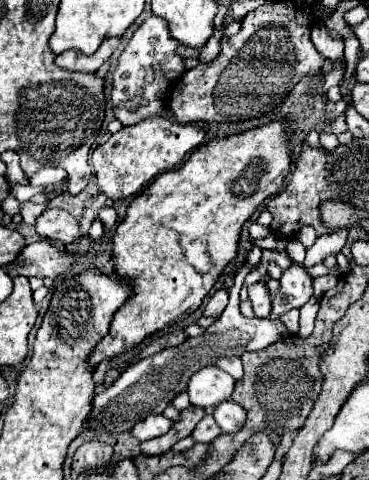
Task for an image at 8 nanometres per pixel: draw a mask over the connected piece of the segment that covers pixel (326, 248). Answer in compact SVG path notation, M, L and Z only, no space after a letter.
M343 229L332 234L325 234L317 237L315 243L306 251L304 259L304 266L307 268L321 263L323 259L333 254L334 252L341 252L345 246L348 230Z

